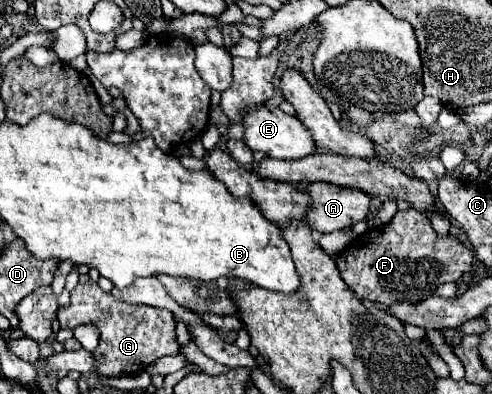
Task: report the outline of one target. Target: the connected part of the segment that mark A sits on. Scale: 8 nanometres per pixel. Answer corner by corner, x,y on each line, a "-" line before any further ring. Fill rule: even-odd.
309,183
305,191
311,197
305,219
319,233
333,233
363,221
371,203
371,197
363,191
331,183

